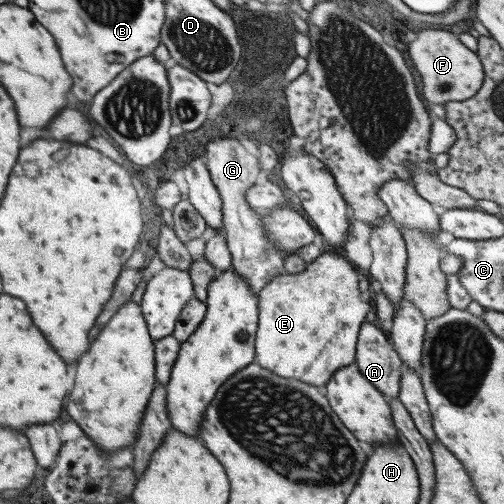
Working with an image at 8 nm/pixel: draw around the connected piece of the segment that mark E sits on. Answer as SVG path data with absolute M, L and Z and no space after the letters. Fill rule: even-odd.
M344 248L341 250L329 250L319 254L313 263L307 263L303 272L297 272L297 274L279 274L276 278L271 279L261 290L257 296L257 306L259 312L257 313L257 330L254 336L254 360L259 364L263 370L269 370L271 374L279 376L279 378L295 378L299 382L305 382L309 386L315 386L321 390L326 384L326 381L331 378L333 372L347 366L354 362L355 346L358 330L364 321L365 314L369 310L369 302L362 301L359 297L358 279L359 274L357 270L346 260L344 254Z

